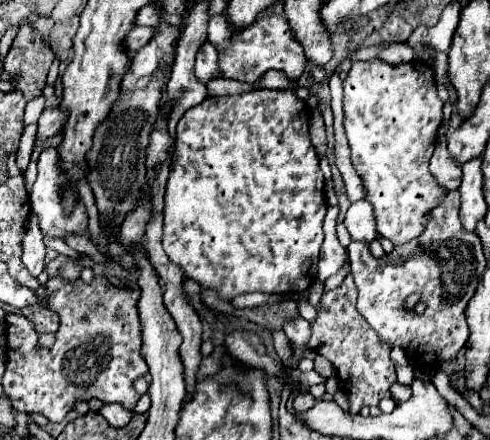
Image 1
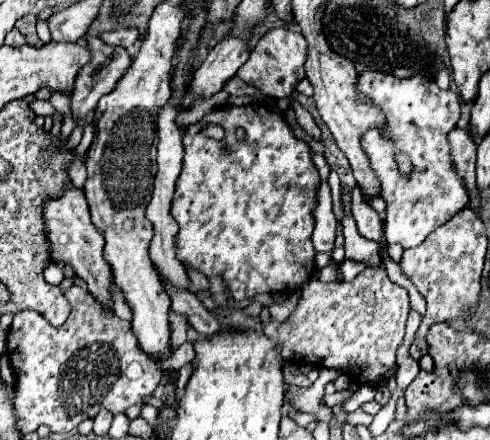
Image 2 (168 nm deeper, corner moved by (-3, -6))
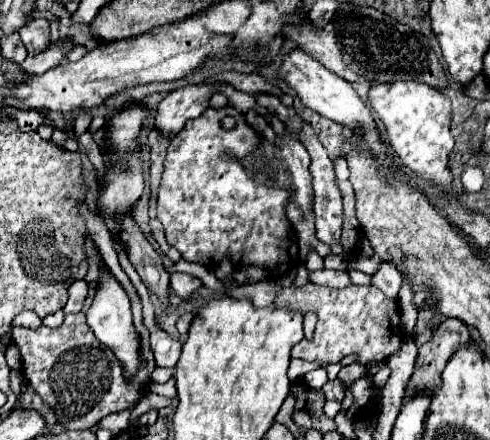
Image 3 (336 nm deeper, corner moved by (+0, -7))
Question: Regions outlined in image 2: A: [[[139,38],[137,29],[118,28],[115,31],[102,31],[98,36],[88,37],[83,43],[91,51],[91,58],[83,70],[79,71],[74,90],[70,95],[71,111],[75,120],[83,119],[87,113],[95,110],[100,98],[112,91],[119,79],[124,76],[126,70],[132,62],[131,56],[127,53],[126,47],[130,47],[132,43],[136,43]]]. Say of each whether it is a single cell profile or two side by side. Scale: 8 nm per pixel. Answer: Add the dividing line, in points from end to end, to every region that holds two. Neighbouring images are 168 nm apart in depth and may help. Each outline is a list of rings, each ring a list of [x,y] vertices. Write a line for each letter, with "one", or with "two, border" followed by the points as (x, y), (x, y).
A: two, border (97, 37), (113, 46), (122, 46), (124, 48)

